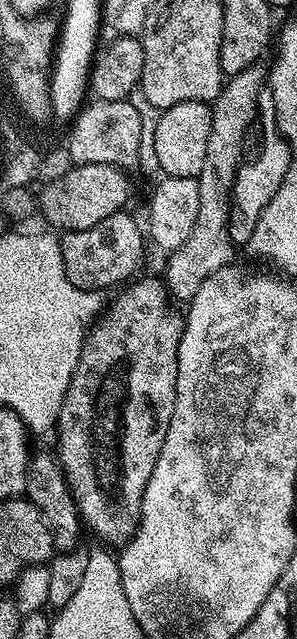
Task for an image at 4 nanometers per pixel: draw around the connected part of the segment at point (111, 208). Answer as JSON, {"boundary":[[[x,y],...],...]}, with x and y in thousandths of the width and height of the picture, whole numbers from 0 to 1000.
{"boundary":[[[266,255],[199,280],[172,280],[128,305],[135,336],[182,355],[246,365],[303,365],[333,349],[380,344],[380,336],[438,311],[428,269],[374,255]]]}

